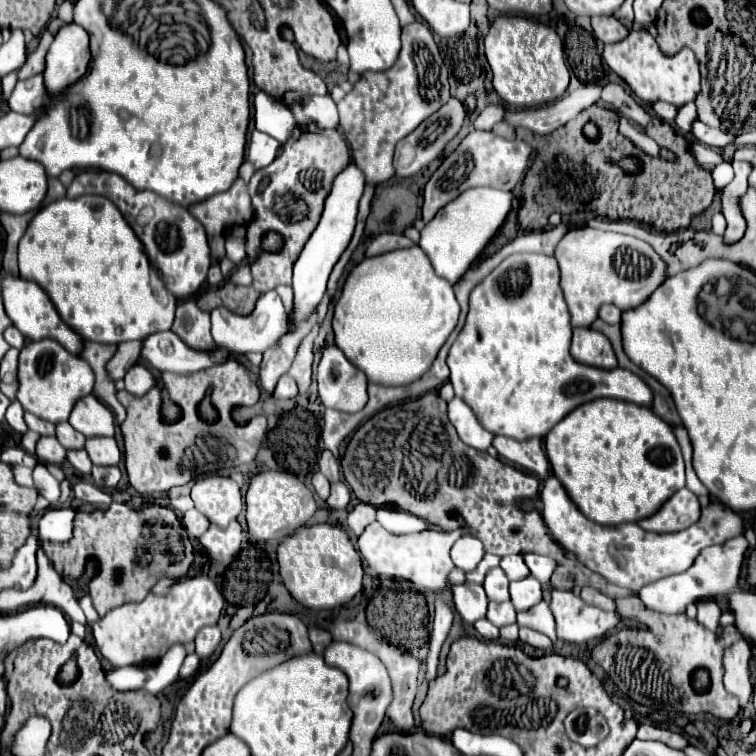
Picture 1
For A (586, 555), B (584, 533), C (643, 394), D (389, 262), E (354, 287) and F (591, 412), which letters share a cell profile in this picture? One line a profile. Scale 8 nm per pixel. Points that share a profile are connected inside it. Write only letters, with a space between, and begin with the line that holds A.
A B
C
D E
F

